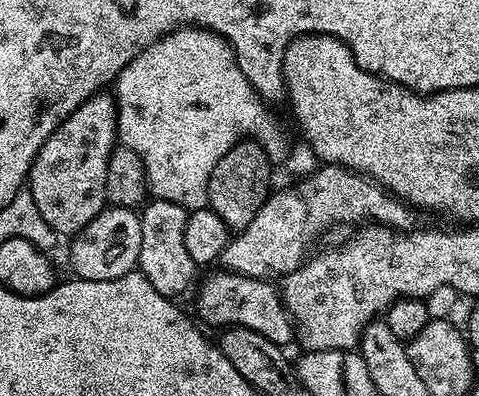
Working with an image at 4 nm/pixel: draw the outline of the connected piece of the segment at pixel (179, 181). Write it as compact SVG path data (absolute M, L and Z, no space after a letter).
M176 29L174 33L166 33L160 41L145 47L115 78L113 96L118 140L141 157L147 172L150 196L177 203L182 209L208 208L209 175L213 167L221 163L221 155L225 155L225 151L233 148L238 141L258 141L272 163L279 163L287 157L287 137L279 130L274 115L267 110L270 108L241 73L231 44L210 29Z

